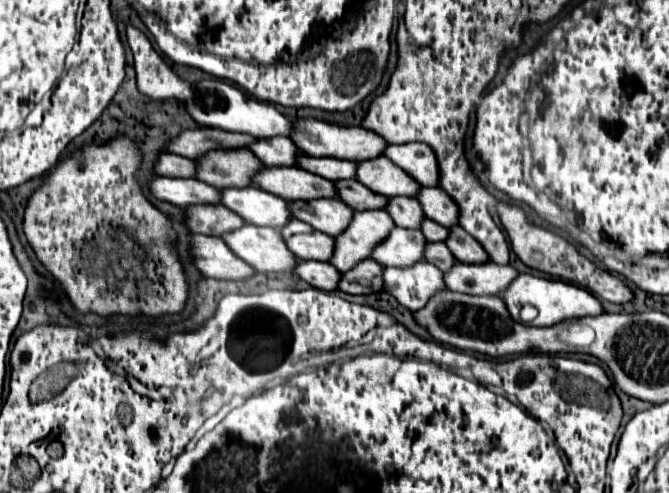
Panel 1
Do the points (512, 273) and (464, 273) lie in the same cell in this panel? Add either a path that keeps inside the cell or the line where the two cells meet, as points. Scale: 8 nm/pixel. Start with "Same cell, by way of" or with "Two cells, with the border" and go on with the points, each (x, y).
Same cell, by way of (488, 276)

